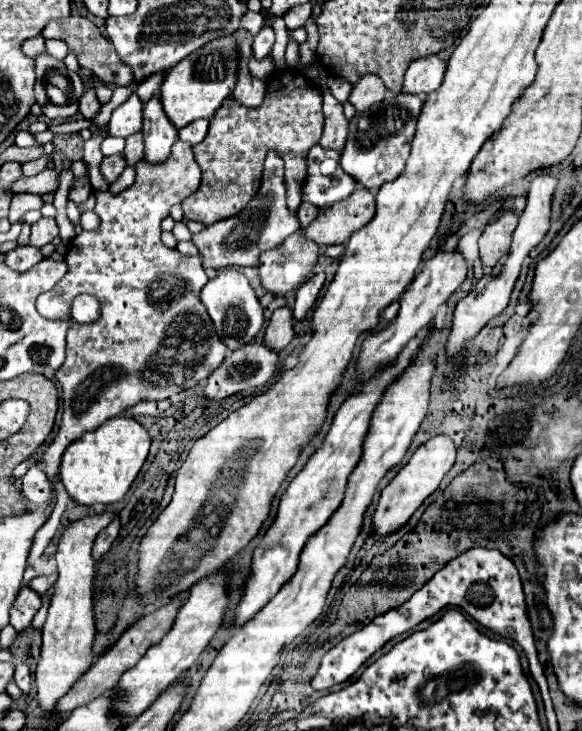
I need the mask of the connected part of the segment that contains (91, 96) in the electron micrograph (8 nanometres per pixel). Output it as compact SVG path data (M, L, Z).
M86 88L84 94L82 94L82 100L80 100L80 112L86 120L94 118L94 114L98 114L100 110L100 102L96 98L96 90L94 88Z

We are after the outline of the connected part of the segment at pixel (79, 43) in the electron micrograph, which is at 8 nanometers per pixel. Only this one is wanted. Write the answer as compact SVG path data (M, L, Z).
M68 16L68 18L58 18L46 24L46 28L42 30L44 38L60 38L68 44L68 48L76 54L78 62L82 68L90 70L94 76L98 76L102 82L110 82L116 86L130 86L134 82L134 74L132 68L120 60L120 56L114 50L114 44L110 44L110 40L100 34L100 30L96 28L94 22L90 22L88 18L82 16Z

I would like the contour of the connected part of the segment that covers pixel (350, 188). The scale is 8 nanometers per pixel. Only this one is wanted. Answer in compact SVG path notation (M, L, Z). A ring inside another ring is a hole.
M320 146L310 148L308 152L308 178L302 188L302 200L312 202L318 208L330 208L334 202L348 198L356 190L356 180L342 170L338 164L336 170L328 176L320 172L320 164L324 158L332 158L340 162L340 154L336 150L324 150Z

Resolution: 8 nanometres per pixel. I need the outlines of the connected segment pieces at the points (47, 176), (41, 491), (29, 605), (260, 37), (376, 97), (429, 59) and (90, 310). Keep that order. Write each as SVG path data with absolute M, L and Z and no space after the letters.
M46 168L36 176L22 176L14 184L14 194L18 192L32 192L32 194L48 194L58 190L58 170L56 168Z
M30 468L22 476L22 492L30 504L46 504L54 500L52 484L40 468Z
M20 588L16 600L14 600L14 606L10 608L10 624L16 628L16 630L24 630L30 626L34 614L38 612L42 600L40 596L30 590L30 588Z
M262 26L262 30L254 36L254 58L264 58L272 51L272 44L274 44L274 30L272 26Z
M366 74L354 84L354 90L350 94L350 104L358 112L362 112L372 104L384 100L384 94L386 94L386 86L382 84L382 80L374 74Z
M440 54L418 58L410 62L406 70L402 92L414 92L414 94L426 96L442 84L444 72L446 72L446 60Z
M88 294L78 295L72 304L71 318L82 322L94 322L100 316L100 302Z

